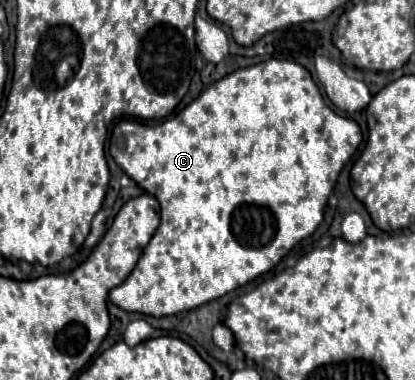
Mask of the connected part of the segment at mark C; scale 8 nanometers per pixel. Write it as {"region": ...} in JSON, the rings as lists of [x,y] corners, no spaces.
{"region":[[[270,59],[246,69],[238,69],[234,73],[230,73],[228,77],[212,83],[196,101],[192,101],[188,107],[184,107],[176,117],[166,119],[164,123],[158,125],[144,125],[132,119],[124,119],[120,121],[114,129],[112,129],[112,137],[110,137],[110,155],[114,157],[114,161],[124,169],[124,173],[128,177],[132,177],[146,193],[150,193],[152,197],[158,199],[160,203],[160,227],[156,229],[154,237],[150,239],[148,247],[144,249],[142,257],[138,259],[134,271],[130,273],[130,277],[114,287],[110,291],[110,301],[118,307],[122,307],[124,311],[134,311],[134,313],[144,313],[144,315],[152,315],[152,317],[162,317],[162,315],[176,315],[182,311],[190,311],[196,309],[208,301],[214,301],[230,291],[234,291],[240,285],[246,285],[248,281],[254,281],[258,275],[268,273],[270,269],[274,269],[284,257],[286,253],[300,243],[302,239],[310,237],[318,225],[324,219],[324,207],[328,203],[328,197],[336,185],[336,179],[342,171],[342,167],[354,157],[354,153],[358,151],[362,143],[362,133],[356,121],[348,119],[348,117],[340,117],[336,115],[328,103],[322,99],[312,75],[308,73],[308,69],[304,69],[300,63],[294,61],[280,61],[280,59]]]}

